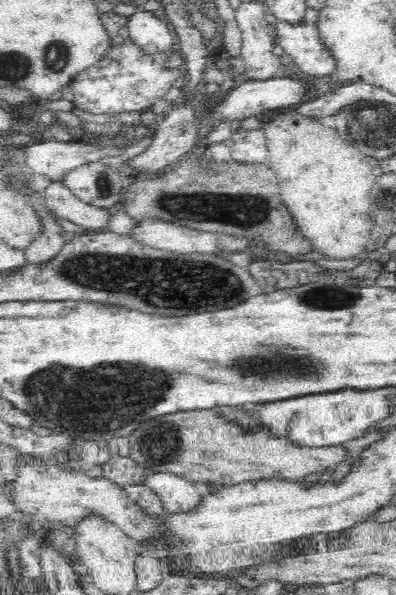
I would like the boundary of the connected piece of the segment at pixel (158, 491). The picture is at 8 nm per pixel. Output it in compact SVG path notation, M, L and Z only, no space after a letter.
M152 473L143 480L147 486L162 501L163 510L182 512L194 508L202 498L196 486L183 478L170 473Z

